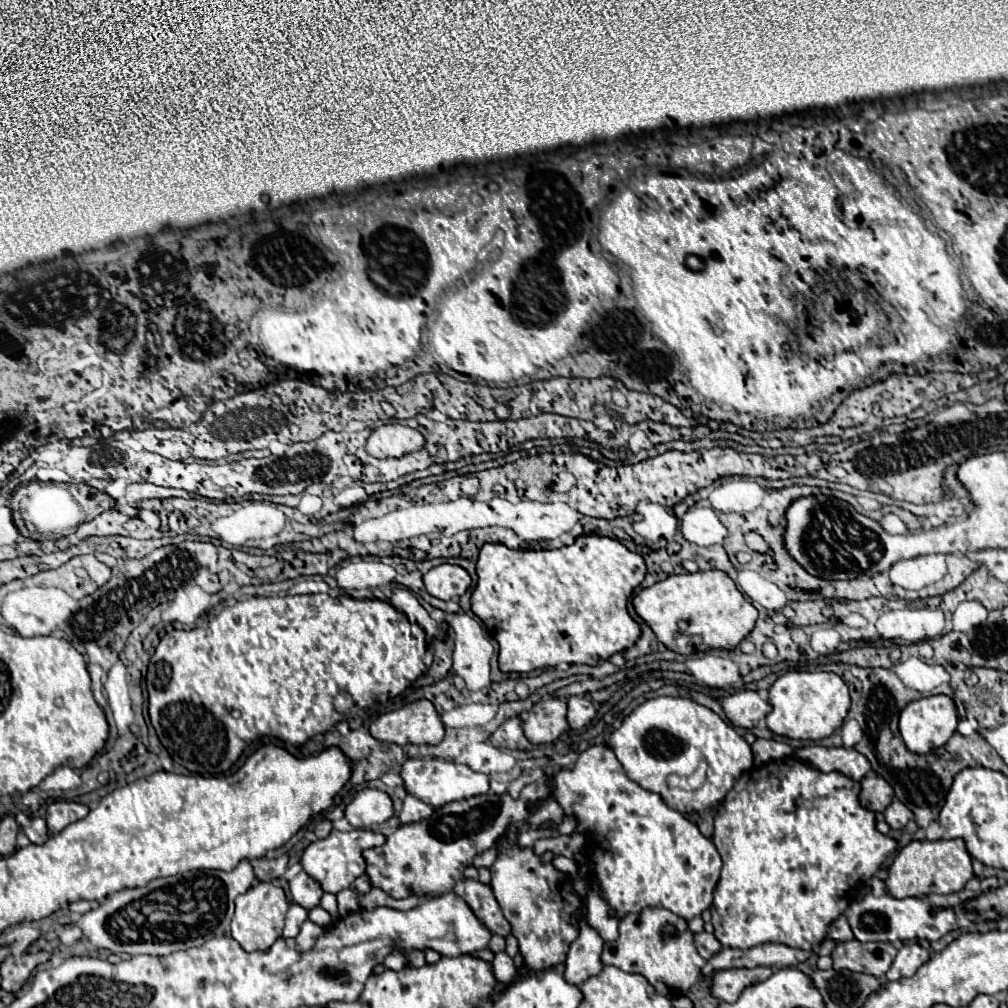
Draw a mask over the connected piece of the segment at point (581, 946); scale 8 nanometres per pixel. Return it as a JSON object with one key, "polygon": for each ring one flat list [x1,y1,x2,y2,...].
{"polygon":[[581,917,581,921,579,921,579,937,571,943,571,949,569,949,567,961,565,961,567,969,565,969,563,977,569,983,579,987,585,979,599,975,603,971,601,949,603,949,603,939]]}

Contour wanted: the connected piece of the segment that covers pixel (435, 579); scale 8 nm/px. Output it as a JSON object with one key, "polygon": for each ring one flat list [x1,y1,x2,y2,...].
{"polygon":[[443,563,443,565,437,565,431,571,427,571,423,575,423,583,425,583,429,595,449,601,449,599,461,597,469,589,471,577,463,567]]}

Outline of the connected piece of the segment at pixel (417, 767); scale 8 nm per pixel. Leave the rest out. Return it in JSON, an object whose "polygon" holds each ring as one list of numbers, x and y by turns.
{"polygon":[[407,759,401,769,401,777,405,781,407,793,415,795,423,803,429,803,433,807,441,807,451,801,469,799,473,795,483,795,489,791,489,779,487,775,481,775,465,765,443,761,443,759]]}

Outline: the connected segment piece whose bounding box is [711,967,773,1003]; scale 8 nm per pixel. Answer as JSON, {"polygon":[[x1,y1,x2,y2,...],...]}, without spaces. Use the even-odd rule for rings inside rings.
{"polygon":[[755,967,755,969,727,969,719,971,713,977,713,995,717,999,723,999,727,1003,733,1003,739,999,741,991,753,983,765,981,773,973,771,967]]}

